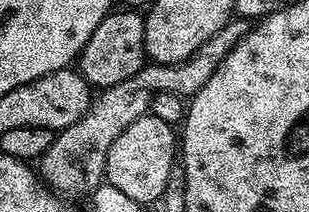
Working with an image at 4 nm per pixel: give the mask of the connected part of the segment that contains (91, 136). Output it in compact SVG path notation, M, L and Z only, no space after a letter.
M241 16L231 17L230 22L224 24L220 32L216 32L216 36L208 36L208 40L204 40L204 44L200 44L200 48L196 48L196 52L192 52L192 56L188 56L183 62L174 62L171 66L147 64L140 72L136 72L136 76L101 91L91 101L84 116L80 116L76 124L57 131L48 152L44 152L42 157L37 159L36 170L42 181L62 196L89 195L104 182L108 148L112 146L116 136L120 136L120 132L128 128L128 124L132 124L147 113L149 106L146 105L150 102L150 94L193 96L196 92L200 92L200 88L208 84L212 72L220 68L224 56L228 56L228 52L232 52L232 48L240 44L240 40L250 30L251 25L251 19Z

